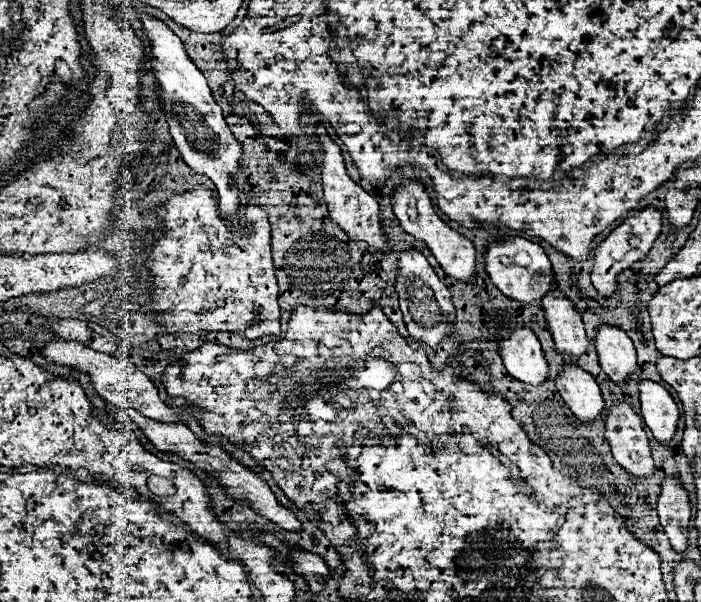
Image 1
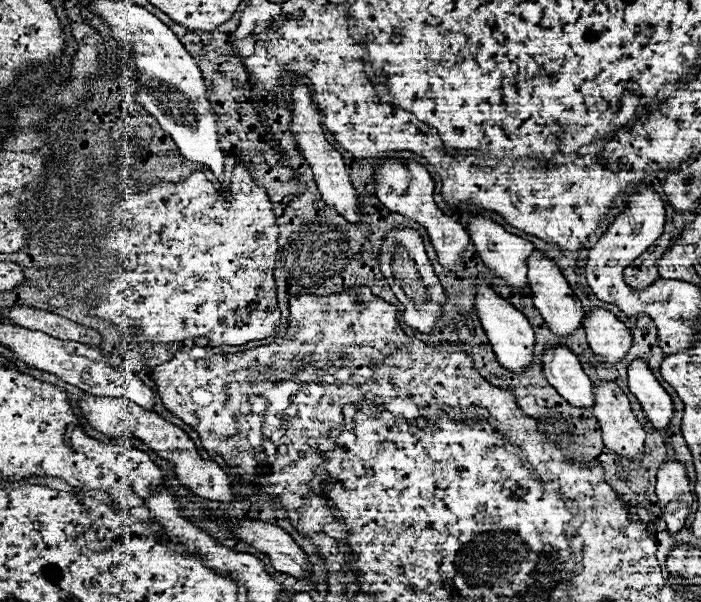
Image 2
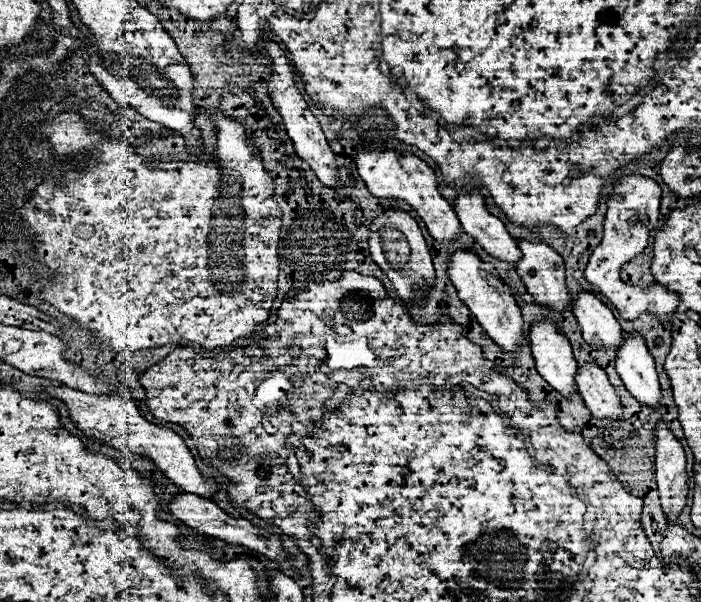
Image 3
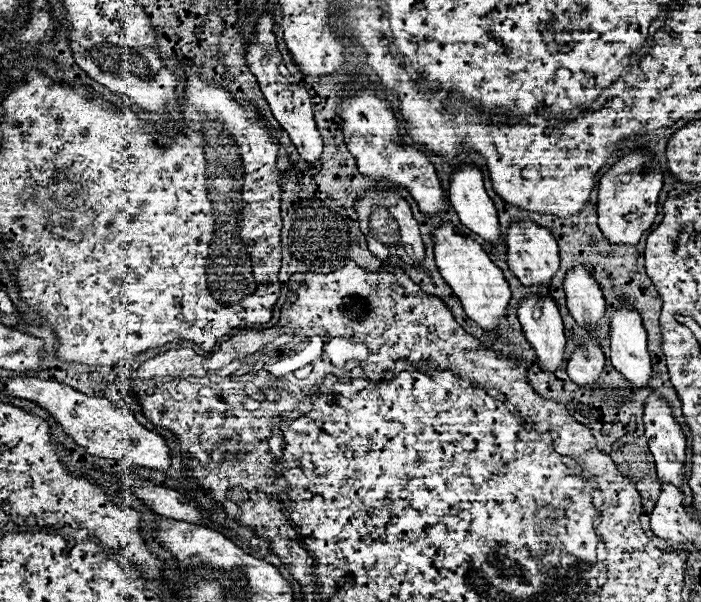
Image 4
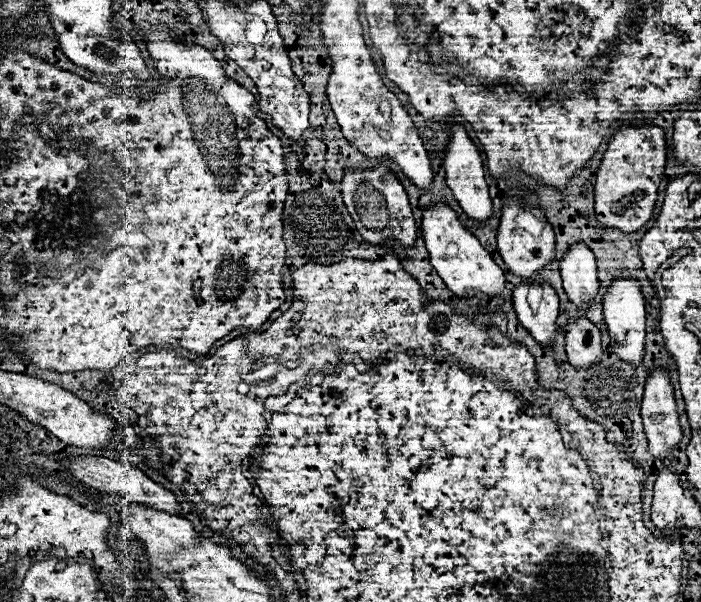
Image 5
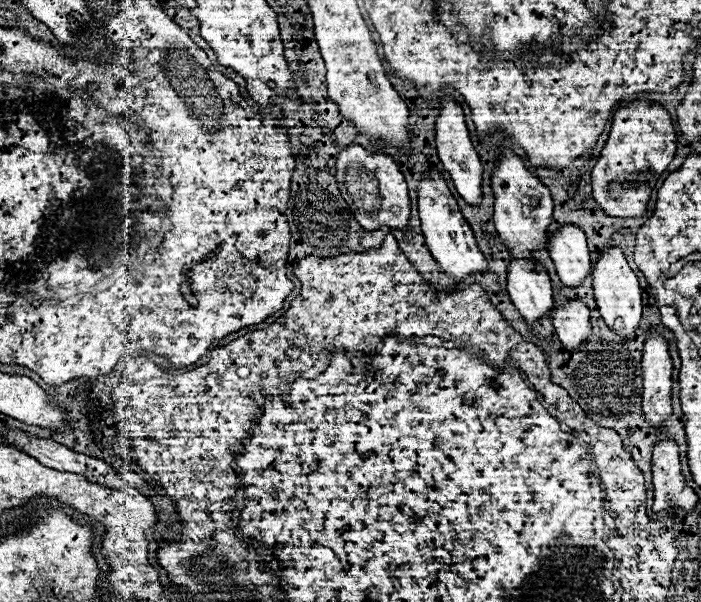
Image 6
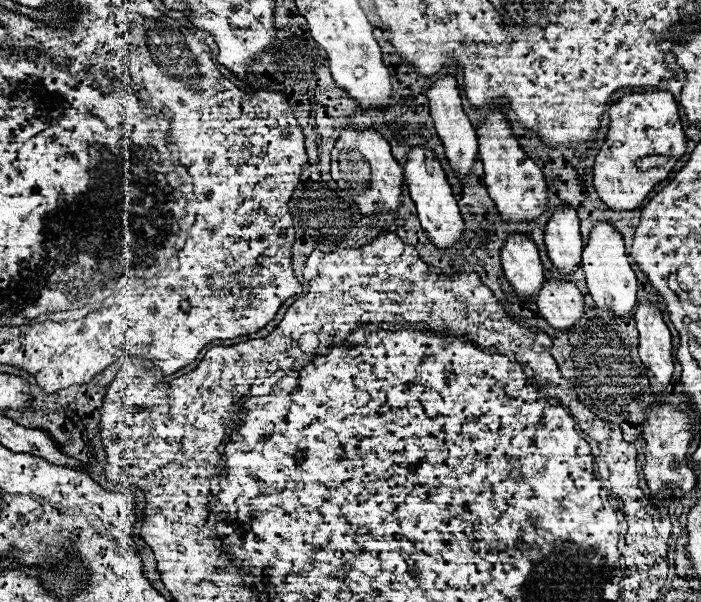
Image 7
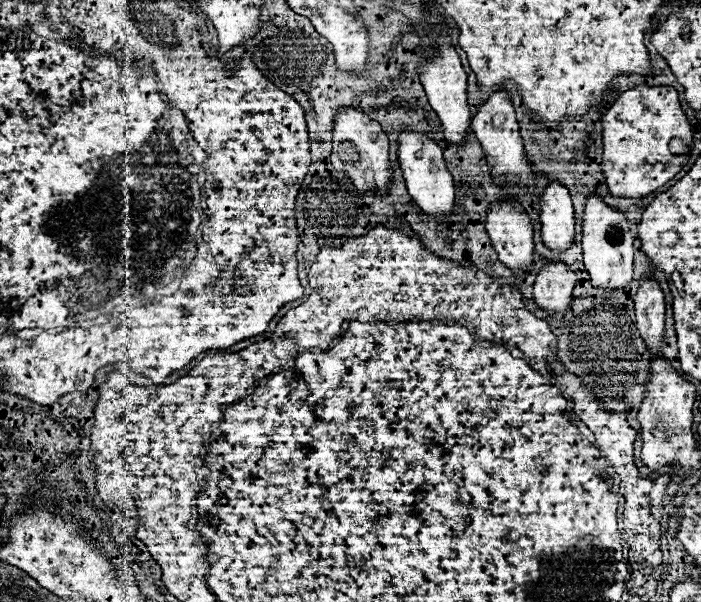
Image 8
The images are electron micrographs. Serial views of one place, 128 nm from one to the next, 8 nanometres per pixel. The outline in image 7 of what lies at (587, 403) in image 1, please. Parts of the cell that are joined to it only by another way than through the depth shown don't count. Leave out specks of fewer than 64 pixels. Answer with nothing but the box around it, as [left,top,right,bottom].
[500,236,544,302]

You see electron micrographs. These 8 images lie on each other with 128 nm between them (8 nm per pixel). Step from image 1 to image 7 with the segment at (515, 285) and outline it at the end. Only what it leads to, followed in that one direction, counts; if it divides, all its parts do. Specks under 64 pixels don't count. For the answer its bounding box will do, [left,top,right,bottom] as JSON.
[428,76,478,178]

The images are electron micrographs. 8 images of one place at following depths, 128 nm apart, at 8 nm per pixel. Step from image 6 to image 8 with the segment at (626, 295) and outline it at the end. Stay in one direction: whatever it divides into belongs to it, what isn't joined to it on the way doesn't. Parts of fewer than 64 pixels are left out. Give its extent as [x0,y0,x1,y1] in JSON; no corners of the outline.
[582,196,634,288]

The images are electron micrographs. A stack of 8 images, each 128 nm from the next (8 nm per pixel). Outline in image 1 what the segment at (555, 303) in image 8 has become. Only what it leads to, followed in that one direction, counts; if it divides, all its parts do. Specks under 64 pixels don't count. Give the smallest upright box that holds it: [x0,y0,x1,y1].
[606,402,654,478]

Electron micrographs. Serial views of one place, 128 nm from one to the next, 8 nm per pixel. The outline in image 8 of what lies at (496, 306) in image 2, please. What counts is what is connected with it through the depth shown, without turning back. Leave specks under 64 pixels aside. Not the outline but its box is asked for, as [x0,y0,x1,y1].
[398,130,454,220]

